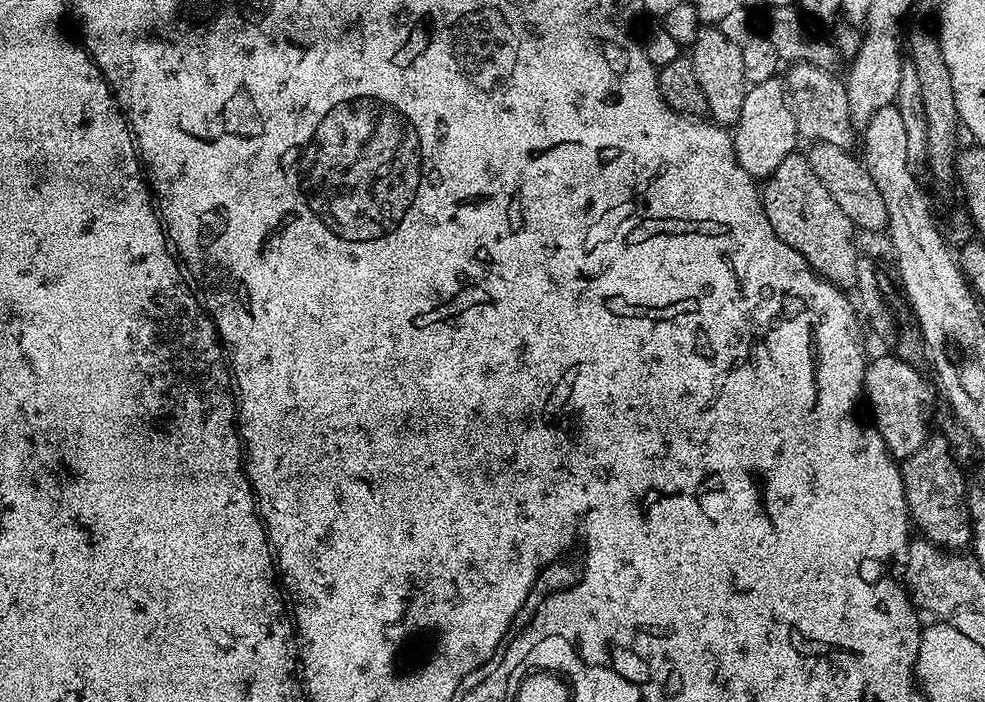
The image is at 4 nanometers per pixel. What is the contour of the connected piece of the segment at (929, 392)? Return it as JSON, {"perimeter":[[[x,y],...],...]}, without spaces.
{"perimeter":[[[899,355],[876,356],[867,361],[864,369],[863,399],[872,407],[871,423],[884,440],[888,452],[897,461],[903,462],[928,440],[934,424],[934,409],[938,403],[938,392],[912,366]]]}

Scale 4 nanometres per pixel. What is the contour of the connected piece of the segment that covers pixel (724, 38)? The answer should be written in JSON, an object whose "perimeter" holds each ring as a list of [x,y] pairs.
{"perimeter":[[[704,26],[690,46],[690,59],[694,66],[694,74],[698,78],[698,86],[702,86],[702,94],[706,94],[711,123],[721,126],[736,125],[742,114],[744,95],[750,87],[747,78],[744,77],[740,45],[726,34],[722,34],[720,27]]]}

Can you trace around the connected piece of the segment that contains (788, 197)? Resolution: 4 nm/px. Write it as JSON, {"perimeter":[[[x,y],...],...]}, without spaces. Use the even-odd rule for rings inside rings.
{"perimeter":[[[795,151],[782,158],[782,166],[763,181],[762,199],[766,218],[770,218],[770,226],[774,226],[774,234],[782,238],[786,246],[798,250],[812,269],[830,283],[855,285],[858,252],[852,235],[857,235],[858,229],[846,214],[842,214],[842,206],[830,198],[830,190],[818,182],[818,174],[814,174],[814,166],[810,166],[807,155]]]}

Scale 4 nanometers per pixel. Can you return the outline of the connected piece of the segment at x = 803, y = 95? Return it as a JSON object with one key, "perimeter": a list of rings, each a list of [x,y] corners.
{"perimeter":[[[794,64],[787,69],[786,95],[796,119],[796,131],[808,142],[829,144],[847,149],[852,140],[854,125],[850,118],[850,102],[846,98],[843,79],[835,80],[832,72],[809,64]]]}

